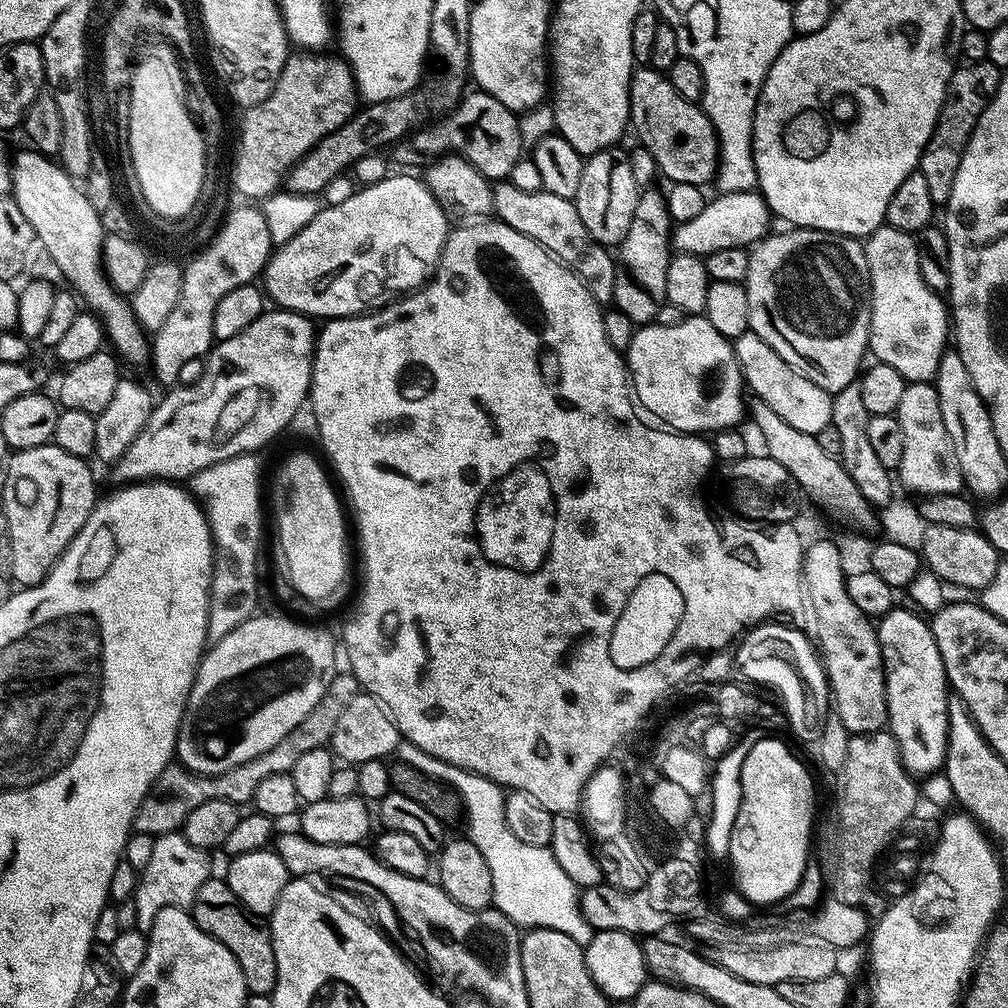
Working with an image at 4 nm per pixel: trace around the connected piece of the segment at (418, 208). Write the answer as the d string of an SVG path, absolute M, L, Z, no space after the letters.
M389 174L383 180L374 182L367 186L360 186L353 191L350 198L346 198L346 202L338 202L321 207L318 214L314 214L314 218L306 226L302 226L302 230L298 230L298 234L294 234L294 238L290 238L290 242L279 245L268 258L268 265L265 266L262 273L263 291L266 293L267 299L272 300L277 309L285 312L302 312L309 318L317 318L316 316L324 316L323 318L339 318L341 316L362 316L365 312L379 310L385 304L395 301L401 294L411 294L421 286L428 283L432 279L432 273L436 270L436 265L440 263L440 255L444 249L444 243L448 240L450 231L450 216L445 208L443 208L436 200L434 194L429 190L428 185L418 175L416 176L395 176Z

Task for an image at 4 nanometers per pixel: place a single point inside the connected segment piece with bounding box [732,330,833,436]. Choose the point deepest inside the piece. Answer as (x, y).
(793, 397)

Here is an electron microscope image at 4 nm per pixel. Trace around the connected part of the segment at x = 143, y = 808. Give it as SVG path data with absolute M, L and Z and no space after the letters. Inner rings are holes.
M351 670L337 671L326 686L318 706L314 706L314 710L310 710L310 714L306 714L306 718L302 718L302 722L298 722L298 726L294 726L294 730L290 730L290 734L286 734L278 746L266 750L266 754L258 754L258 758L250 758L250 762L242 762L242 766L234 766L234 770L226 770L217 776L199 776L179 763L167 765L156 774L146 798L142 798L132 823L133 829L155 838L183 829L190 810L202 806L202 802L225 800L237 806L251 805L254 790L258 790L265 778L270 778L270 774L291 772L294 762L298 762L302 754L325 747L331 741L338 726L338 718L342 718L346 706L350 706L350 702L354 702L354 698L361 695L361 692L358 678Z

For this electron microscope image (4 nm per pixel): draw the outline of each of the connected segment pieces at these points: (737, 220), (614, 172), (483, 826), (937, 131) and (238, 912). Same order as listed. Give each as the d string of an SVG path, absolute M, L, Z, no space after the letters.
M759 191L720 192L705 203L702 214L690 218L690 222L676 224L671 233L671 247L676 252L706 257L714 254L714 250L727 250L729 246L751 249L769 235L768 220L770 213L768 203Z
M620 146L603 148L585 159L582 179L578 181L574 199L578 215L582 217L586 230L599 244L622 244L633 221L634 206L638 206L641 191L634 182L634 173L630 170L628 152L620 149Z
M407 742L401 743L398 756L403 763L422 770L422 774L456 789L466 820L468 816L467 839L472 840L478 850L482 850L482 858L486 858L486 866L490 866L490 878L494 882L492 902L499 912L506 914L506 918L524 930L549 928L570 934L570 938L582 946L591 942L594 929L582 914L580 892L576 884L566 878L562 866L558 866L552 857L551 848L526 846L526 842L518 842L518 838L510 834L510 826L506 826L504 817L505 793L500 785L487 776L479 776L476 772L467 772L465 768L442 762L426 754L426 750L418 750L418 746Z
M987 59L972 63L964 62L952 69L952 77L944 95L940 117L934 126L930 142L926 142L926 146L922 150L918 169L922 178L926 178L930 198L938 206L947 205L950 190L954 190L954 177L958 175L958 166L962 166L962 154L966 150L986 106L992 101L998 90L1001 75L1002 69L994 66Z
M206 879L199 886L197 894L191 904L192 921L206 934L210 934L238 962L244 975L244 987L253 996L271 996L274 986L278 982L278 962L274 958L274 942L269 921L260 916L250 906L246 906L230 890L227 879Z

